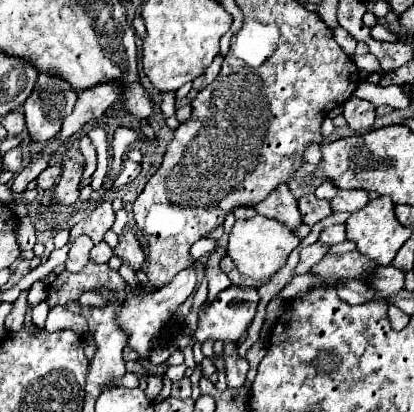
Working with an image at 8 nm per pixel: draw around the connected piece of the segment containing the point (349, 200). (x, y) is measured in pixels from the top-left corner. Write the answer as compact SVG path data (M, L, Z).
M339 190L337 196L331 200L331 208L337 212L357 212L369 202L367 190Z

